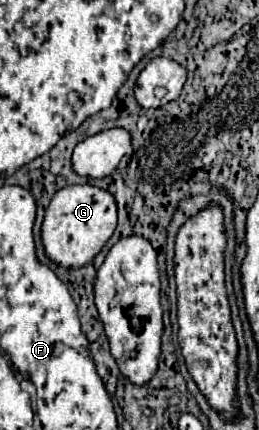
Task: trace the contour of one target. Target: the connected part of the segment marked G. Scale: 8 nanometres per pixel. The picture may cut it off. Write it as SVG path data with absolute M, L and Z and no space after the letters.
M69 185L59 189L45 213L41 237L45 245L47 257L61 265L79 269L93 261L93 257L103 249L103 245L111 239L117 225L117 207L115 199L109 191L97 189L93 185Z

